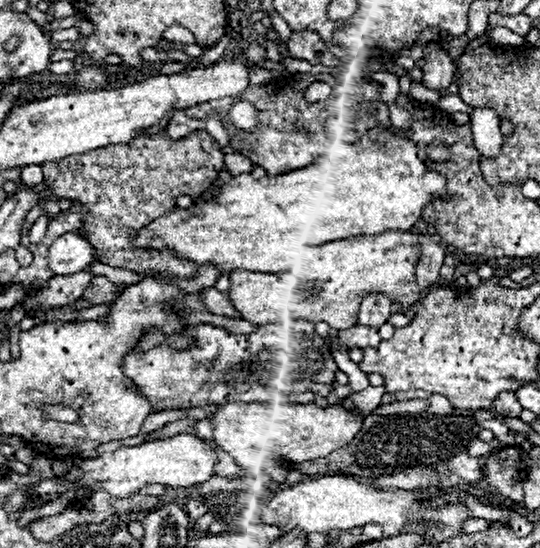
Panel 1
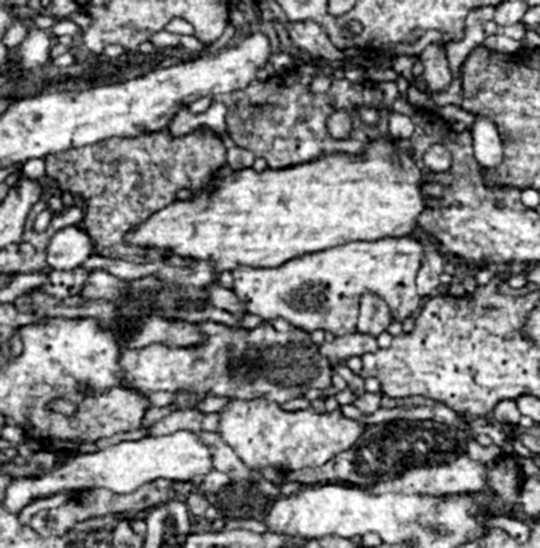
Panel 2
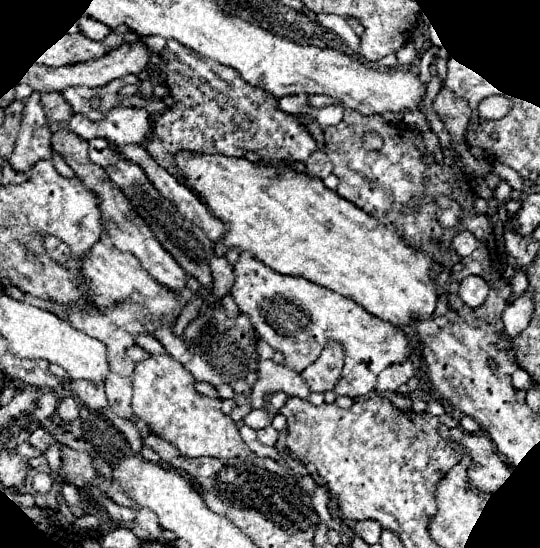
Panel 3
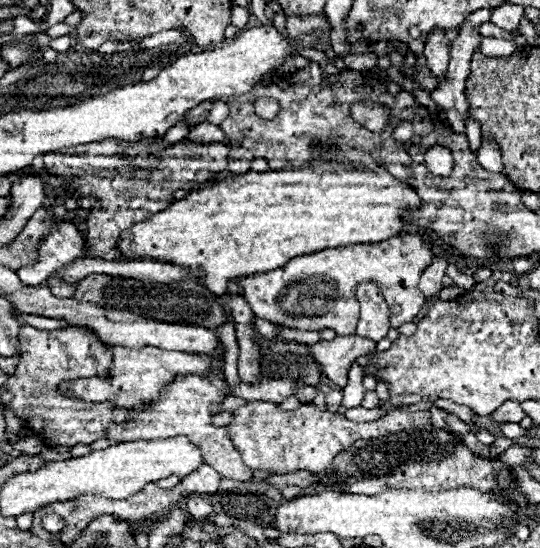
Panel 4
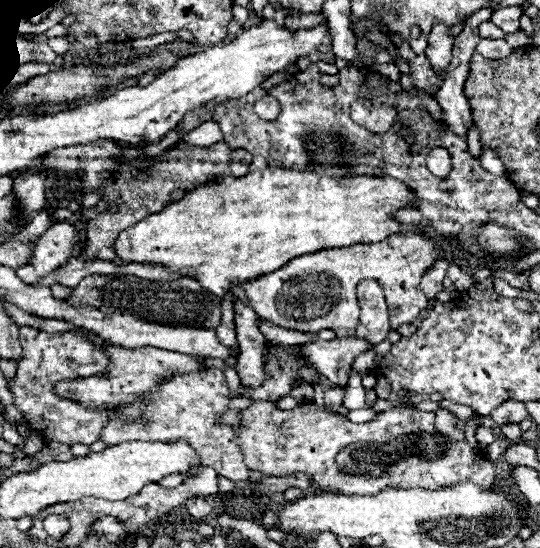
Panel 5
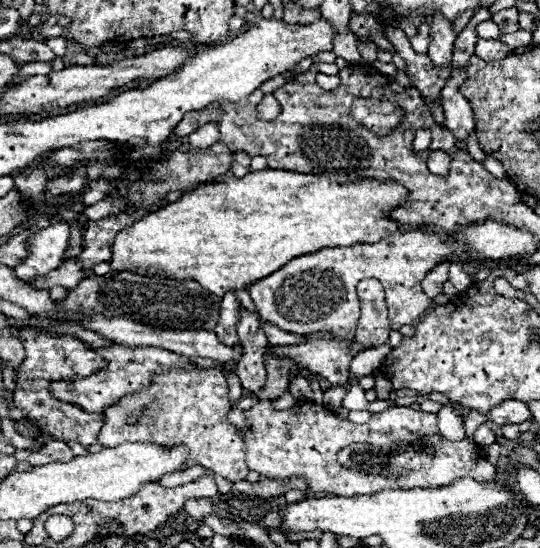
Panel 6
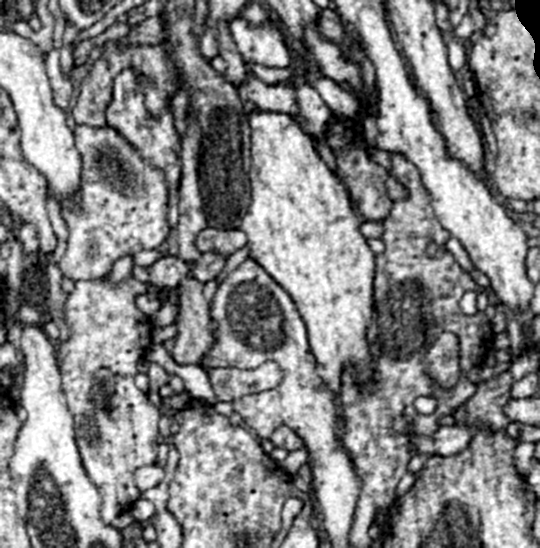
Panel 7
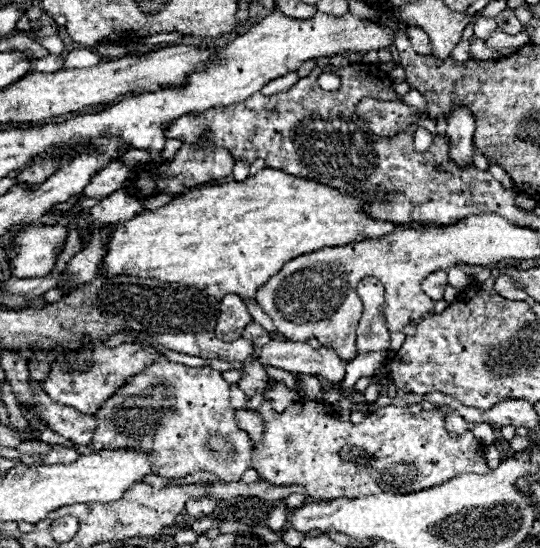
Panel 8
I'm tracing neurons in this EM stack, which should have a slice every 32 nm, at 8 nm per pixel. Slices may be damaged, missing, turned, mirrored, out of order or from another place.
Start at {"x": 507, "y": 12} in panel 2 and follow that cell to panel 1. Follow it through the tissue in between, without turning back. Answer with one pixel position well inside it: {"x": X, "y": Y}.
{"x": 514, "y": 4}

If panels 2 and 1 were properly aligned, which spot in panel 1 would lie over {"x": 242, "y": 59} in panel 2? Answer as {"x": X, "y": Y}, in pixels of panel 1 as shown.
{"x": 240, "y": 66}

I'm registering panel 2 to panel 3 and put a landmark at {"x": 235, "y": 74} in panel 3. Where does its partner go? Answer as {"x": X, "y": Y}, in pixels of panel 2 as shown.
{"x": 117, "y": 140}

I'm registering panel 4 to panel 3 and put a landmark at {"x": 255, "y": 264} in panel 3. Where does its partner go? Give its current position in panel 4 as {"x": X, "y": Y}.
{"x": 252, "y": 275}

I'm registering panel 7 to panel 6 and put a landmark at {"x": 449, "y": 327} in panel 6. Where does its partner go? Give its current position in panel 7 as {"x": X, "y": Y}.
{"x": 244, "y": 459}

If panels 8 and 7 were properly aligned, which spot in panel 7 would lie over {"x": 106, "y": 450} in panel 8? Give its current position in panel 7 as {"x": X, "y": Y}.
{"x": 72, "y": 138}

